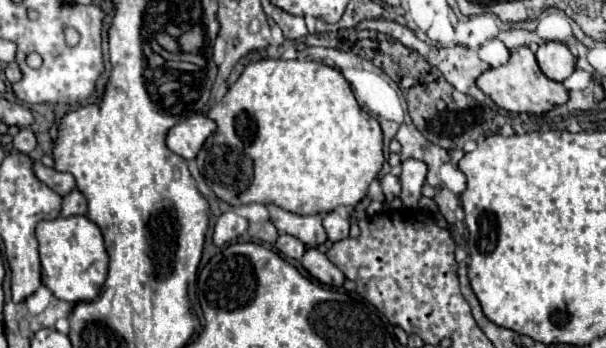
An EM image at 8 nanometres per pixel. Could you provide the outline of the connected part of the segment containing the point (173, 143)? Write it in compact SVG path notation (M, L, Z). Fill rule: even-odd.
M194 114L168 130L166 144L174 154L178 154L186 160L192 160L192 158L196 158L202 144L214 130L216 130L214 120L210 120L204 114Z

